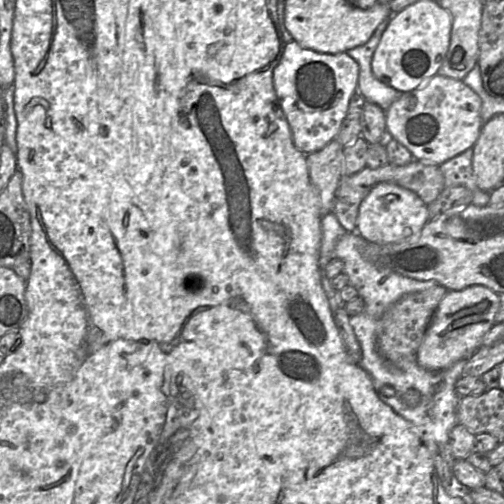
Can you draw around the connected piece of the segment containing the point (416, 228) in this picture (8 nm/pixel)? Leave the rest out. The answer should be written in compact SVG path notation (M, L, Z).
M380 182L360 204L356 232L369 242L398 243L417 235L428 221L428 205L415 192L394 183Z

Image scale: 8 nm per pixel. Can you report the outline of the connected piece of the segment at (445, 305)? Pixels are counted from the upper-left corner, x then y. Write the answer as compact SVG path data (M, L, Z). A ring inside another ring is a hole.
M473 285L460 291L448 291L423 336L417 353L418 364L425 369L439 371L468 359L481 347L483 337L495 324L499 308L499 294L485 286Z

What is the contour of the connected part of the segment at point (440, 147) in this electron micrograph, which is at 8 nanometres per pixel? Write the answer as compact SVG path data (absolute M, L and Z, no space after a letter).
M436 74L389 106L386 110L386 137L404 145L414 159L441 165L473 148L483 126L481 107L479 95L462 80Z

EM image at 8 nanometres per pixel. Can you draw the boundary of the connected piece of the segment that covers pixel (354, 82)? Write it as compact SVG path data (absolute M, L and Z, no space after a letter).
M294 40L285 43L272 80L297 149L308 155L337 137L348 114L349 101L358 89L358 75L358 63L346 52L320 53L302 47Z

